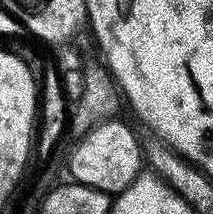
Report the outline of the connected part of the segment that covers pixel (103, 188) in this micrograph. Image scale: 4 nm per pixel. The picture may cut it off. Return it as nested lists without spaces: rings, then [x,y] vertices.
[[[120,119],[105,120],[102,124],[96,124],[80,137],[81,140],[73,148],[69,156],[69,172],[74,181],[78,184],[86,184],[97,188],[101,192],[119,194],[124,188],[130,188],[133,181],[143,172],[143,144],[137,141],[137,136],[125,124],[120,124]]]

